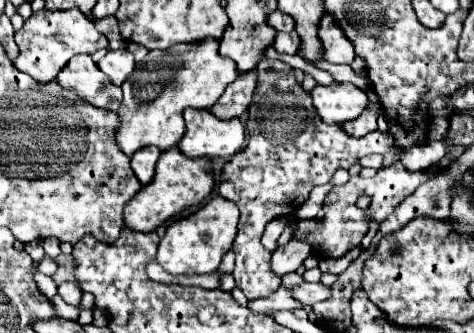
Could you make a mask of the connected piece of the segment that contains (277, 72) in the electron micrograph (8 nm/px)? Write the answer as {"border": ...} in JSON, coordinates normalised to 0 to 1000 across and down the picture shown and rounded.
{"border":[[[559,171],[546,195],[542,195],[542,267],[559,267],[563,291],[572,297],[572,321],[530,321],[525,333],[525,363],[517,375],[517,399],[525,411],[521,441],[500,459],[487,483],[475,489],[470,520],[466,520],[466,550],[462,550],[462,586],[470,598],[483,598],[492,610],[500,610],[504,634],[508,634],[508,658],[504,658],[504,700],[496,712],[492,730],[492,754],[496,754],[496,808],[492,808],[492,832],[496,832],[496,856],[521,886],[521,898],[551,898],[551,892],[568,892],[576,874],[589,868],[593,856],[593,832],[580,826],[572,814],[572,760],[551,736],[551,706],[559,694],[559,676],[576,658],[589,652],[605,652],[618,634],[627,634],[639,604],[648,604],[656,568],[665,556],[686,556],[694,550],[698,526],[711,508],[736,508],[741,495],[749,495],[749,483],[757,483],[757,471],[783,465],[783,459],[816,459],[829,447],[829,411],[825,399],[774,399],[774,411],[741,411],[732,405],[719,375],[690,375],[677,363],[677,351],[665,339],[656,285],[635,261],[635,249],[627,249],[618,207],[605,189],[580,183]]]}

